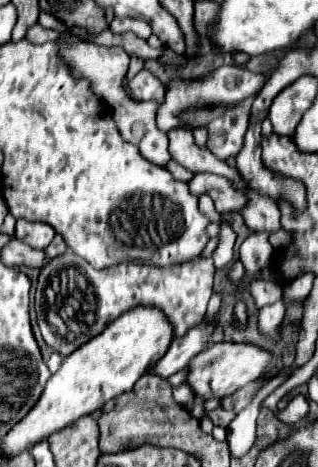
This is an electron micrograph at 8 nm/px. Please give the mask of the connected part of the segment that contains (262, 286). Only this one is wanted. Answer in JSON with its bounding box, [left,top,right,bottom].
[251,281,283,309]

